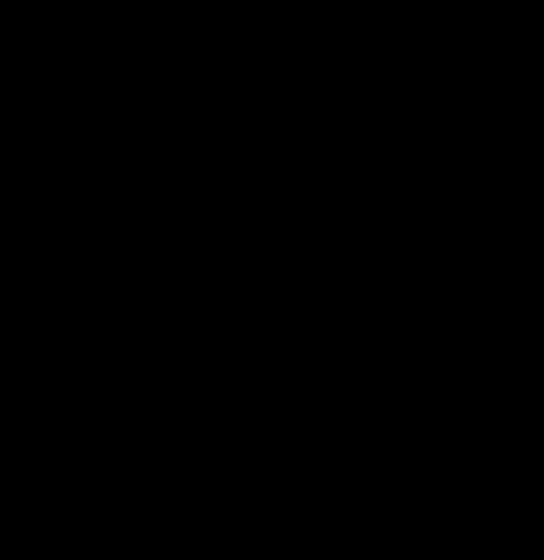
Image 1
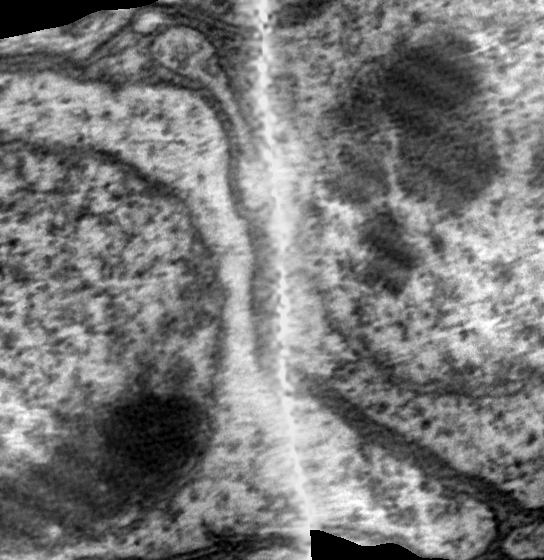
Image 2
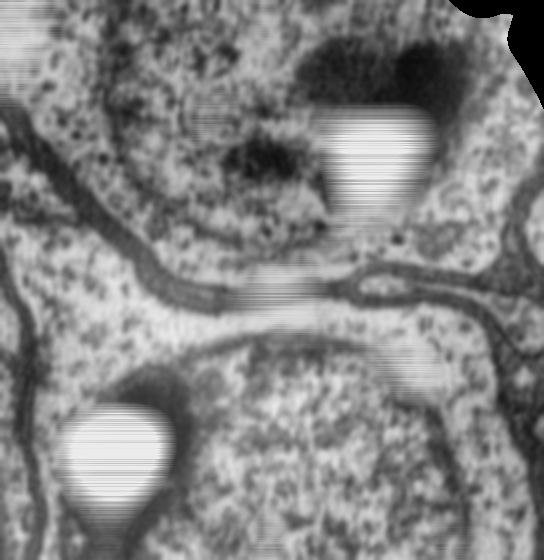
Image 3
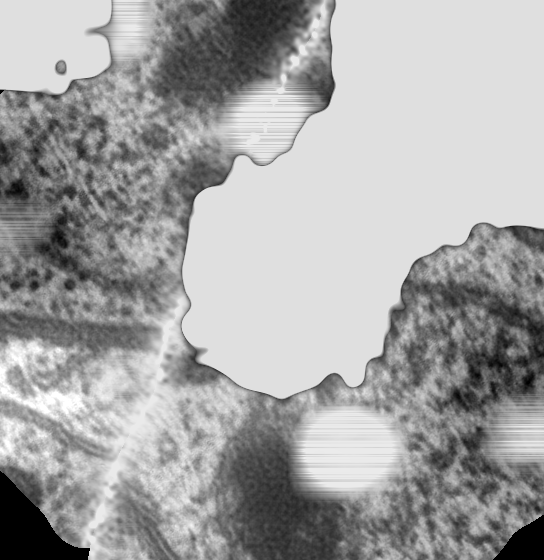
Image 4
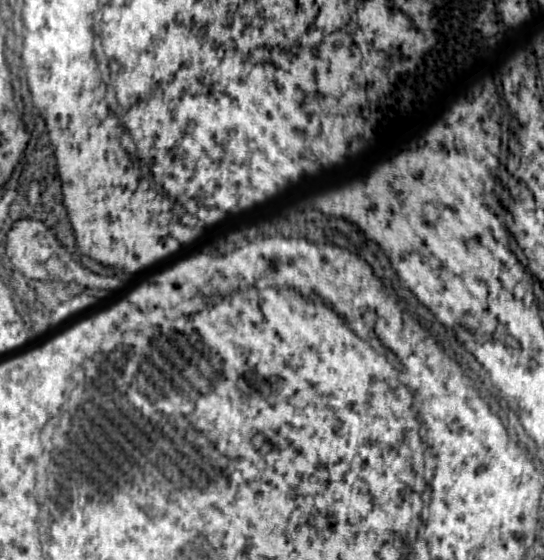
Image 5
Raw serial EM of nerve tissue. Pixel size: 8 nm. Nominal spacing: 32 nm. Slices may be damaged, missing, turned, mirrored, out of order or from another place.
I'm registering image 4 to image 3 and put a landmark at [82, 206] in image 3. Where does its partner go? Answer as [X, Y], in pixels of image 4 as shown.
[85, 335]

